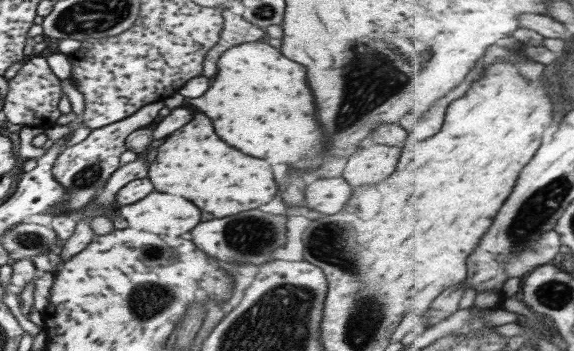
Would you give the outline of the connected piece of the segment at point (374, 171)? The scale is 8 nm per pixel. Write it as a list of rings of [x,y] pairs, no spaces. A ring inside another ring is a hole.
[[[382,144],[356,147],[347,157],[342,178],[348,186],[358,182],[361,185],[381,183],[390,176],[401,155],[401,148]]]

